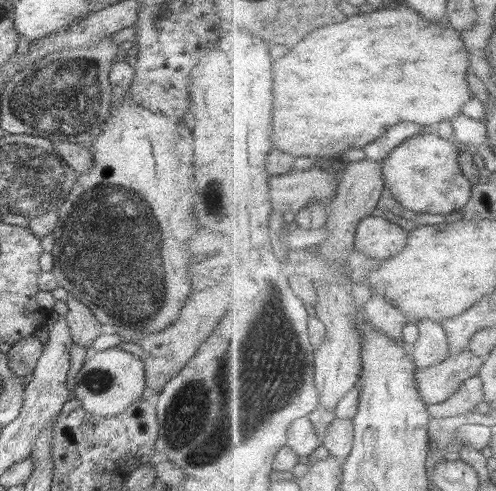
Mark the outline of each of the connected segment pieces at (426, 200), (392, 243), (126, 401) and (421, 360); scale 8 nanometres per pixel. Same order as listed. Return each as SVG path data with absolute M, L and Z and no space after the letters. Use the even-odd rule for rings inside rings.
M435 129L421 132L405 140L382 162L387 186L398 202L416 213L447 215L462 211L473 198L475 185L466 176L461 153L452 138L443 138Z
M375 214L365 218L359 226L356 248L384 261L390 260L409 247L411 233L386 216Z
M116 347L103 352L90 349L76 375L72 397L76 397L83 408L94 416L114 417L124 413L130 404L143 398L145 388L145 364L140 357Z
M422 319L416 324L421 331L421 337L412 350L418 368L433 367L448 361L452 343L443 323L432 319Z

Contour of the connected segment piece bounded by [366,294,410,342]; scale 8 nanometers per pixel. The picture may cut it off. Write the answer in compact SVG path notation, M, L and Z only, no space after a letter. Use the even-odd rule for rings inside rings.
M374 294L371 298L372 300L366 304L368 318L374 324L378 324L378 328L382 328L388 336L394 336L394 340L404 342L404 328L410 323L408 316L404 316L402 310L386 296Z

